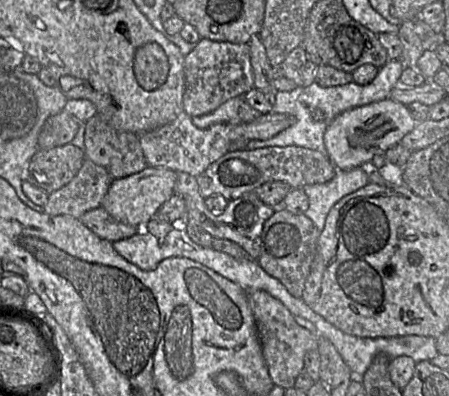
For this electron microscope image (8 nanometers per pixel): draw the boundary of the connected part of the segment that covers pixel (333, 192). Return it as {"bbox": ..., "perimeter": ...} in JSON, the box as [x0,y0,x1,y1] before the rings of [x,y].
{"bbox":[302,168,369,232],"perimeter":[[[336,168],[336,173],[330,181],[306,185],[302,188],[309,199],[309,207],[304,214],[321,232],[331,208],[344,196],[366,186],[368,183],[369,174],[361,168],[349,171]]]}

